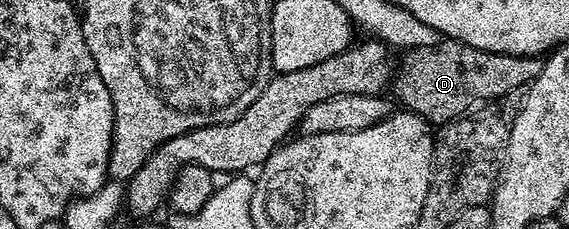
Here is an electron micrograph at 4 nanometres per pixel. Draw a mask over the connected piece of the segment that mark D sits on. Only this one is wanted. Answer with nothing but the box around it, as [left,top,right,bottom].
[394,39,543,123]

